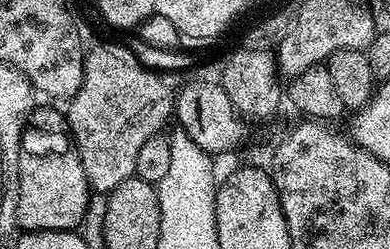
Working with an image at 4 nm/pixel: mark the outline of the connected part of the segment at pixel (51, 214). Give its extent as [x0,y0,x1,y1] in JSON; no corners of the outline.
[17,125,90,231]

